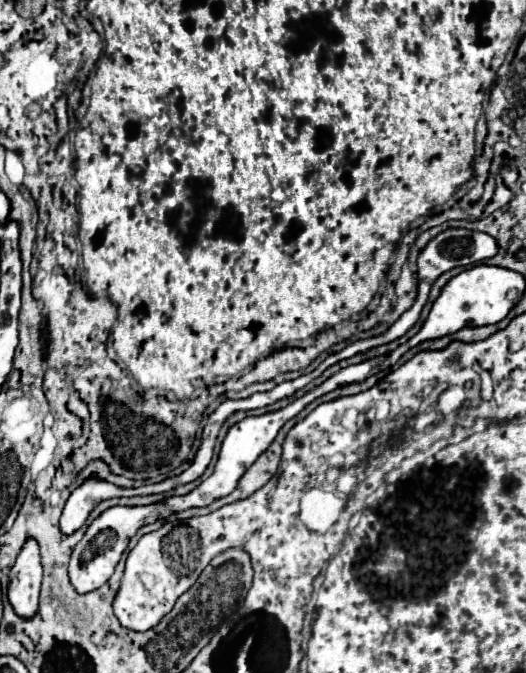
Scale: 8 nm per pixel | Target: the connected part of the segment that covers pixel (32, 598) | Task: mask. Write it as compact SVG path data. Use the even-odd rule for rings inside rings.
M28 539L10 571L8 583L8 601L18 613L18 617L30 619L38 611L40 581L42 581L42 565L38 543L34 539Z

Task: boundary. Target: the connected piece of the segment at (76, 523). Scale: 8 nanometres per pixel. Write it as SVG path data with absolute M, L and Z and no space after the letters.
M90 477L66 501L64 513L60 517L60 529L64 535L72 535L86 523L88 515L100 501L106 501L112 497L134 497L134 495L150 495L150 491L140 491L140 487L138 489L120 489L112 483Z

